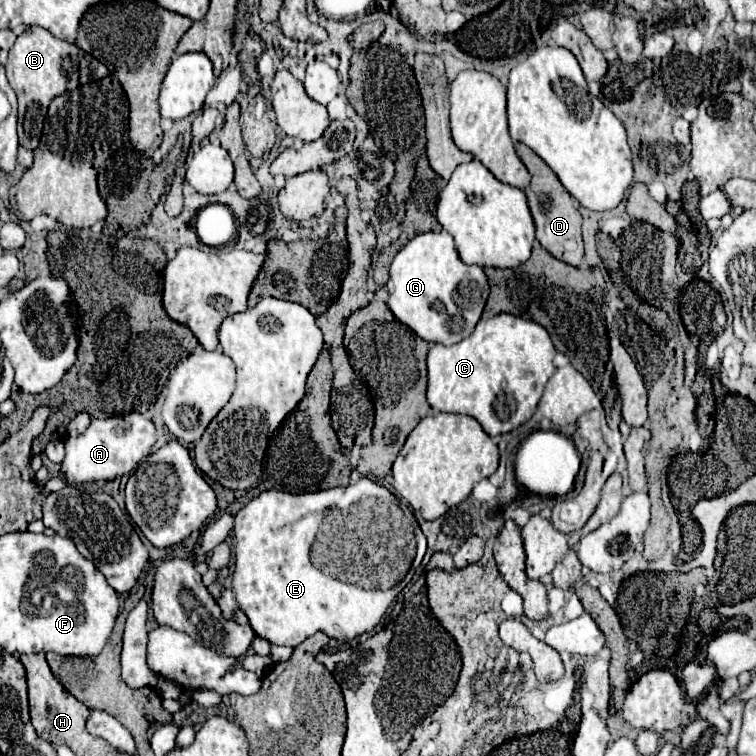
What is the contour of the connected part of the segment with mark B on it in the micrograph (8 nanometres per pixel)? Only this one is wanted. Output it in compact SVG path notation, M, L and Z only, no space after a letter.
M30 26L28 30L24 30L16 38L14 46L10 48L10 56L6 62L6 76L8 76L10 86L18 94L18 136L20 136L20 144L26 150L36 150L40 136L42 136L42 126L46 120L48 106L52 98L64 94L66 90L66 74L62 70L62 60L66 56L78 58L80 84L86 84L90 80L100 80L108 74L108 68L102 62L98 62L94 56L80 50L76 44L58 40L56 36L52 36L48 30L40 26Z

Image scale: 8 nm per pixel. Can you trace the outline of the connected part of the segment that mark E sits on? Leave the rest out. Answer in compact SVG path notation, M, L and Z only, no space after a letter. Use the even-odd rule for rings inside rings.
M360 478L358 482L354 482L354 484L346 487L335 487L330 488L330 490L320 490L320 492L306 492L306 494L288 494L288 492L282 492L282 490L266 490L260 496L252 498L234 518L236 518L236 524L234 524L232 592L234 592L236 600L238 600L238 604L240 604L240 608L246 612L252 630L260 638L266 638L268 642L294 648L294 646L302 644L306 638L310 638L316 632L324 632L324 634L328 634L334 640L352 640L356 636L364 634L364 632L372 632L376 628L376 624L386 617L394 604L396 596L402 592L402 588L410 580L408 572L410 572L412 562L416 558L416 536L414 536L414 526L410 524L410 520L414 520L414 518L412 518L412 514L408 514L408 512L404 512L400 508L398 498L390 490L386 490L384 486L372 482L370 478ZM254 540L260 540L260 544L264 544L264 548L260 548L260 550L254 548L254 544L256 544Z

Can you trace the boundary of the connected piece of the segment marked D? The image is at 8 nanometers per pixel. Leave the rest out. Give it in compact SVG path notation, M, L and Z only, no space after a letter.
M514 144L518 158L526 164L528 172L532 174L532 182L526 186L528 206L536 224L536 240L558 260L564 260L566 264L580 266L584 256L584 244L582 244L582 214L574 206L574 198L566 192L566 188L560 184L558 176L548 168L548 164L534 154L524 144Z

